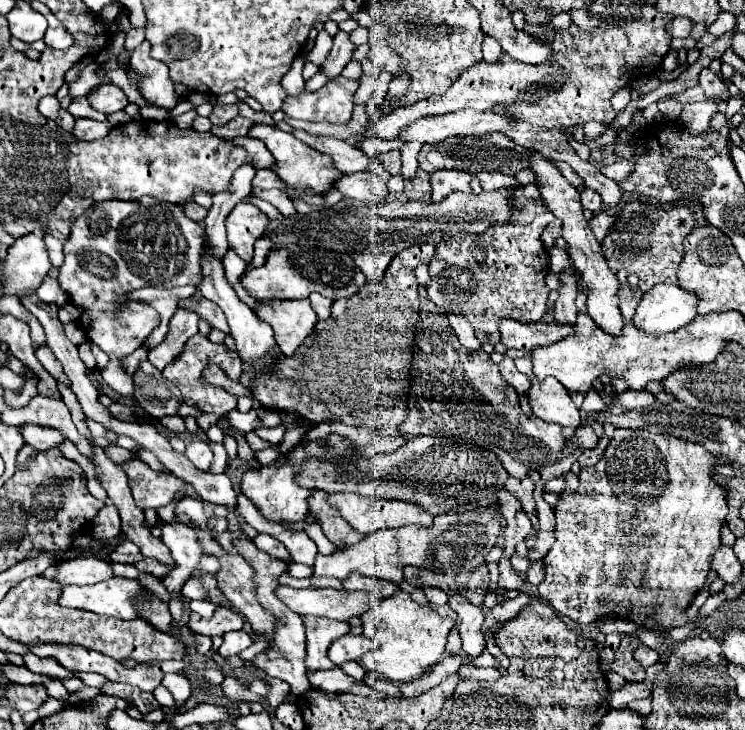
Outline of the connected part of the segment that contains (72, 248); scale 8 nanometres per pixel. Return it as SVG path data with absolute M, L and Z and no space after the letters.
M144 196L140 200L108 200L90 206L82 216L76 218L70 230L70 238L64 244L64 264L60 266L58 284L70 296L70 302L82 308L78 318L78 326L86 332L88 340L94 342L100 350L104 350L110 358L106 370L102 372L102 380L120 392L122 396L132 396L132 382L126 378L126 372L120 366L120 358L132 354L136 348L144 344L148 334L160 324L160 316L148 304L138 304L136 300L128 300L126 304L118 304L124 294L144 286L156 288L174 288L186 284L200 282L200 252L204 248L204 228L190 218L186 218L184 210L178 204L160 202L156 198Z

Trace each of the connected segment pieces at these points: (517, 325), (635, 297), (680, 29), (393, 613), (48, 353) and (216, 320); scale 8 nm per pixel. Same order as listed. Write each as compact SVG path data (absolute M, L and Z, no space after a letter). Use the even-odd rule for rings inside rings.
M500 320L500 342L506 348L530 352L538 346L550 346L572 334L572 328L558 326L556 322L524 324L520 320Z
M628 286L620 290L620 312L622 312L622 316L624 316L624 320L626 320L626 322L630 322L630 320L632 320L632 316L634 316L634 310L636 310L636 304L638 304L640 296L642 296L642 292L640 292L640 290L632 292Z
M678 16L678 18L674 18L672 22L666 24L666 32L672 38L688 38L690 28L692 28L692 22L688 18L684 18L684 16Z
M404 592L380 600L372 608L368 608L360 619L362 628L364 628L364 636L380 642L380 648L376 652L370 652L364 658L364 664L370 670L386 676L390 682L416 680L430 666L438 664L444 654L446 638L454 626L454 622L450 618L442 618L438 612L416 604Z
M42 344L40 348L36 348L36 356L38 356L40 364L46 368L46 372L48 372L54 380L64 382L66 386L70 386L70 382L68 382L66 374L62 372L62 364L60 364L60 360L54 356L54 352L52 352L46 344Z
M182 298L180 302L178 302L182 308L188 308L188 310L194 310L200 318L204 318L204 320L208 320L214 328L218 328L218 330L222 330L222 332L226 332L226 334L230 334L230 328L228 328L228 324L226 324L226 318L224 318L224 314L222 314L222 310L216 306L216 304L212 304L210 300L200 300L200 302L192 302L192 300L188 300L188 298Z

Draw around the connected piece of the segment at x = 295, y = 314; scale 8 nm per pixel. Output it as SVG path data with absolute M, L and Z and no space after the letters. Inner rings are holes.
M310 300L260 302L256 314L274 328L276 344L284 356L292 356L318 322Z

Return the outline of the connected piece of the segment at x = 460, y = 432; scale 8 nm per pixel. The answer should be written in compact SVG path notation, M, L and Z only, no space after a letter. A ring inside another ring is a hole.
M426 296L420 298L420 320L418 320L418 332L414 338L414 358L410 368L410 392L408 392L408 416L400 424L400 432L408 436L448 436L448 438L460 438L470 444L484 446L492 450L504 464L510 476L514 478L526 478L530 470L538 470L542 466L552 466L552 460L560 456L560 448L568 442L562 436L560 424L548 424L540 418L532 416L528 418L520 410L518 394L516 390L504 382L504 378L498 372L498 366L492 362L490 354L484 350L464 350L460 342L456 340L452 328L448 326L446 316L434 306Z

